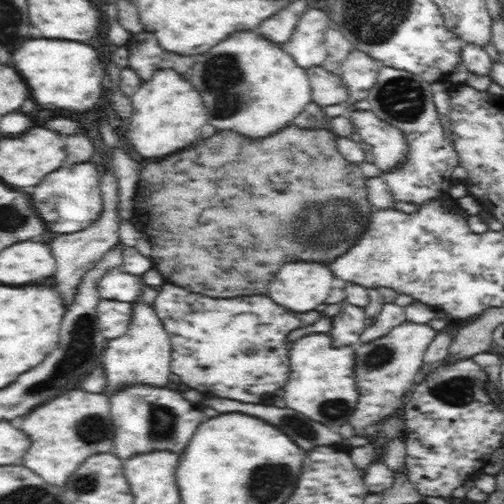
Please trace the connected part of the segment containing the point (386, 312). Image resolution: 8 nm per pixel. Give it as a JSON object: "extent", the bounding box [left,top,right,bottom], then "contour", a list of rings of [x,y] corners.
{"extent":[359,303,406,344],"contour":[[[380,303],[375,307],[377,309],[376,321],[364,329],[359,338],[360,344],[386,336],[395,326],[406,320],[404,306],[396,303]]]}

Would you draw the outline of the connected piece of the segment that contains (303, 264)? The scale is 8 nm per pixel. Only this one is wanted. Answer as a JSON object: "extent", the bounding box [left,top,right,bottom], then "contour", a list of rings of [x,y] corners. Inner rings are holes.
{"extent":[267,261,343,311],"contour":[[[290,261],[285,262],[278,270],[278,274],[269,284],[267,294],[280,305],[294,311],[309,311],[314,310],[318,304],[324,303],[332,288],[343,285],[339,278],[334,276],[334,271],[330,269],[329,264],[322,261]]]}

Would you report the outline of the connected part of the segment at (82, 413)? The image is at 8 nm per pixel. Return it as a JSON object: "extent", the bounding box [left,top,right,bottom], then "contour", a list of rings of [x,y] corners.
{"extent":[12,388,115,484],"contour":[[[80,388],[71,389],[52,402],[33,408],[26,416],[17,416],[12,421],[14,427],[26,432],[31,439],[30,449],[24,454],[23,465],[30,468],[49,484],[65,484],[66,478],[94,454],[115,453],[115,427],[111,417],[109,398],[102,393],[94,393]]]}

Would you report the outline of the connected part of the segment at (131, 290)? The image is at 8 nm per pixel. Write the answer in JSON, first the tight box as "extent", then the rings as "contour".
{"extent":[97,267,143,303],"contour":[[[110,267],[97,285],[102,300],[133,303],[142,294],[143,284],[143,277],[126,273],[120,267]]]}

